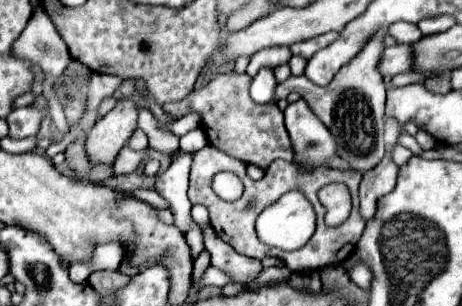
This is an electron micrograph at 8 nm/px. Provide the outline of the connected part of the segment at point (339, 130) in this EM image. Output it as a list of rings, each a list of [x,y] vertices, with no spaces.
[[[380,31],[374,35],[364,49],[344,67],[338,71],[334,81],[326,85],[324,89],[312,89],[312,83],[300,75],[290,77],[284,83],[276,87],[274,101],[284,99],[290,91],[298,91],[306,103],[312,107],[312,111],[320,117],[320,121],[330,129],[334,141],[338,143],[338,155],[350,163],[354,171],[366,173],[374,169],[382,157],[384,157],[384,101],[386,101],[386,89],[382,75],[378,71],[380,55],[384,49],[382,39],[386,37],[386,31]]]

